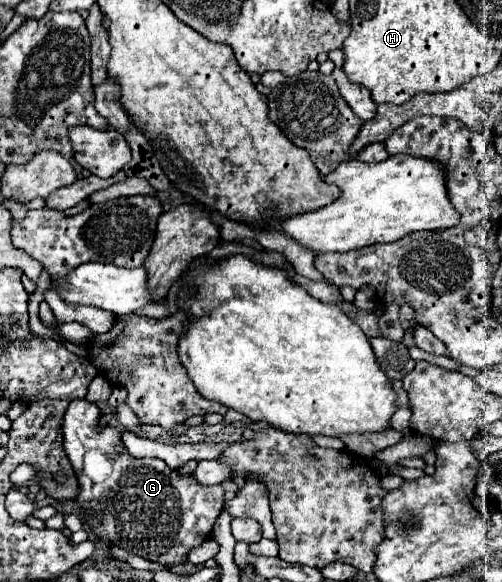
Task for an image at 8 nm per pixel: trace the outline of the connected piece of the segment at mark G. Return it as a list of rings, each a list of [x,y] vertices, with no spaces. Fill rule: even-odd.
[[[76,398],[76,400],[70,400],[70,406],[66,408],[64,422],[62,422],[64,452],[70,458],[72,468],[80,482],[78,502],[82,504],[84,514],[88,518],[96,520],[96,522],[92,522],[94,532],[100,538],[104,538],[106,542],[114,542],[120,548],[126,548],[152,562],[158,562],[164,566],[184,562],[188,550],[192,550],[194,546],[200,546],[206,538],[210,538],[210,532],[218,518],[218,512],[224,506],[224,490],[220,486],[200,486],[192,480],[192,476],[180,476],[176,470],[168,468],[158,458],[132,458],[124,448],[116,454],[118,430],[114,430],[114,428],[98,430],[98,418],[100,418],[100,408],[94,402],[88,402],[86,398]],[[106,488],[114,490],[114,494],[112,494],[110,504],[104,510],[104,516],[100,518],[94,512],[94,504]]]

